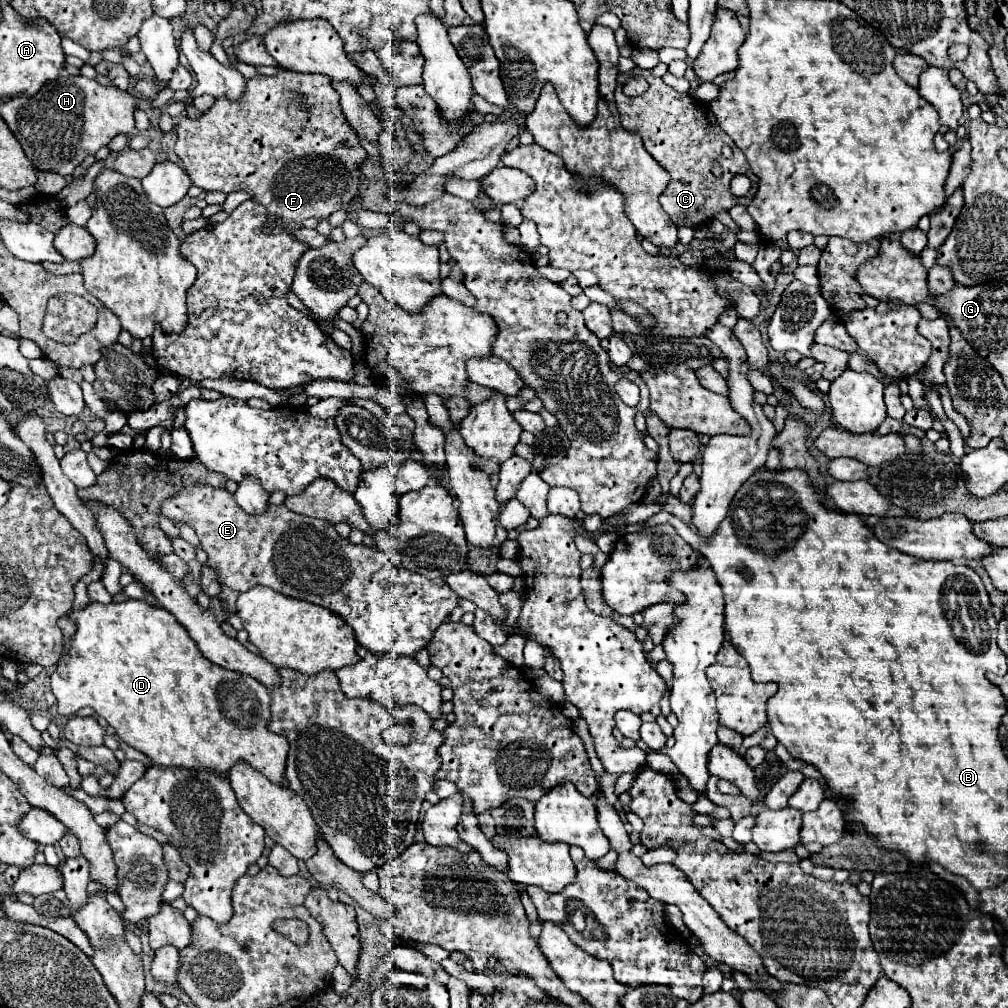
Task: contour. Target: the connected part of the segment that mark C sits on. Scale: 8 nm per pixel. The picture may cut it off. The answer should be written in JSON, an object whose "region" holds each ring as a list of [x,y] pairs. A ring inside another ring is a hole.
{"region":[[[636,67],[632,73],[618,75],[616,105],[618,105],[618,111],[620,111],[622,127],[630,129],[634,133],[640,133],[640,137],[644,139],[646,151],[670,173],[670,183],[664,189],[664,193],[660,195],[660,203],[662,203],[664,211],[672,217],[672,221],[678,227],[688,225],[692,229],[698,229],[704,221],[712,219],[712,213],[718,211],[718,209],[730,209],[738,203],[750,205],[756,191],[758,191],[758,179],[750,171],[750,165],[748,165],[744,153],[714,123],[710,111],[694,99],[696,97],[692,97],[688,93],[684,95],[684,93],[674,91],[660,77],[654,77],[646,69]],[[636,75],[644,77],[650,83],[650,87],[648,87],[646,93],[642,93],[638,97],[628,97],[628,95],[624,95],[622,87],[624,87],[628,77],[636,77]],[[724,145],[732,147],[732,151],[734,151],[732,159],[726,159],[722,155]],[[714,163],[718,163],[724,169],[724,173],[720,177],[716,177],[712,173]],[[736,173],[744,173],[752,179],[752,189],[742,199],[738,199],[730,193],[730,179]]]}

